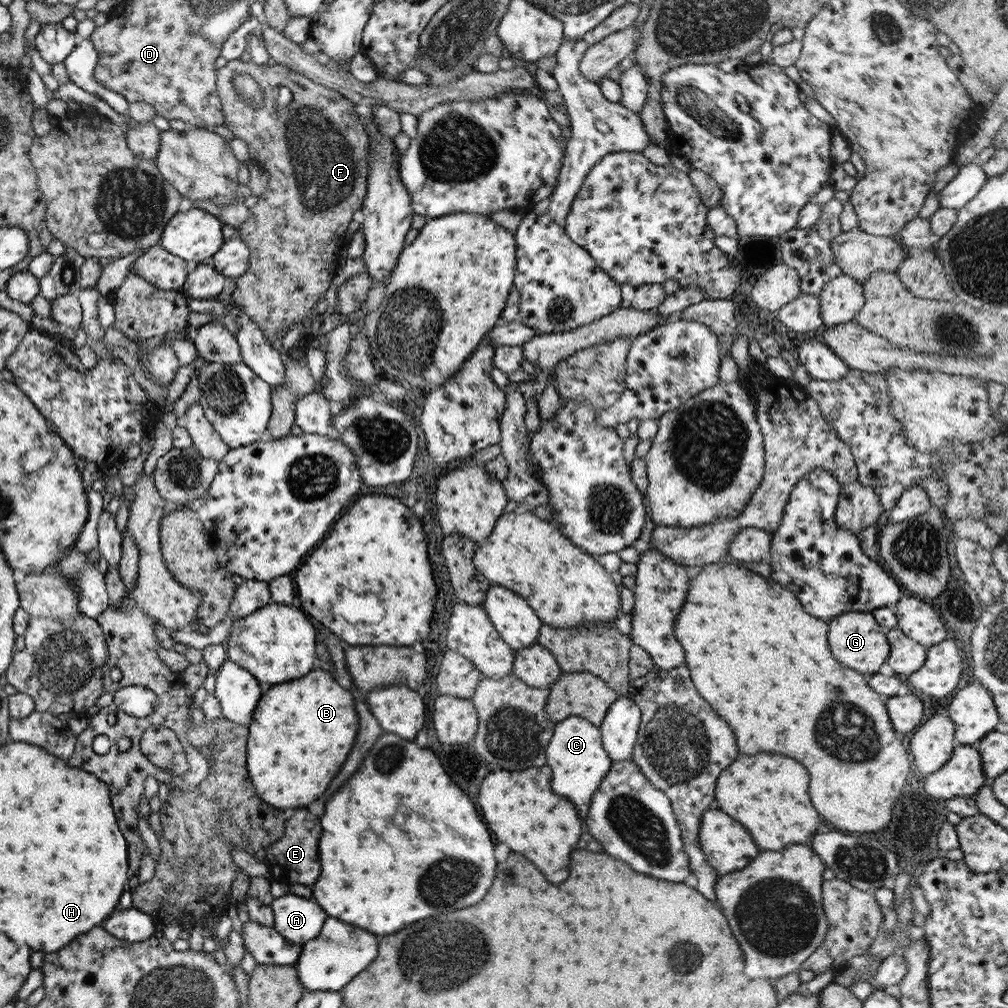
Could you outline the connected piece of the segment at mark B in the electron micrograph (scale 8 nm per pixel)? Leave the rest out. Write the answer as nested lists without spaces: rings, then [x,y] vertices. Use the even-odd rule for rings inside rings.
[[[311,670],[299,680],[271,686],[259,698],[247,727],[245,766],[250,781],[253,782],[254,793],[271,808],[294,812],[299,806],[307,806],[309,802],[317,800],[319,794],[329,786],[331,778],[337,774],[353,746],[357,734],[357,714],[351,694],[341,688],[331,678],[331,674],[325,670]]]

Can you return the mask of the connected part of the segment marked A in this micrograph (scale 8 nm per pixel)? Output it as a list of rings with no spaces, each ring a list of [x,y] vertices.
[[[287,893],[274,898],[269,904],[272,910],[272,927],[291,944],[305,944],[315,938],[328,917],[313,900]]]

